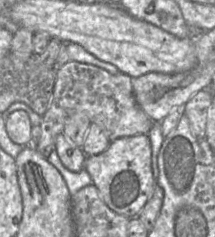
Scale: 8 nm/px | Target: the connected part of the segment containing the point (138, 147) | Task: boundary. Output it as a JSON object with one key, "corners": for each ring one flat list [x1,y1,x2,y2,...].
{"corners":[[148,134,111,141,104,152,86,157,83,170,90,174,105,204,114,212,129,218,138,216,157,186,157,155,153,154]]}

